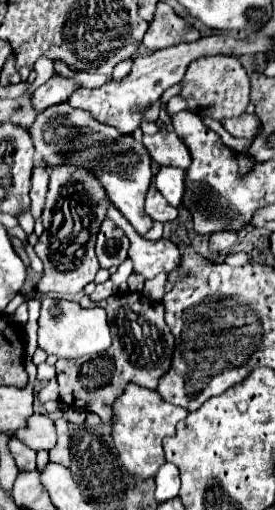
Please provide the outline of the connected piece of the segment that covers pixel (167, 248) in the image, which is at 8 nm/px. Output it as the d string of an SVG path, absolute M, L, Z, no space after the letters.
M115 205L109 207L107 219L113 219L117 223L117 227L121 227L125 231L125 235L129 237L129 241L131 241L129 259L135 263L135 273L141 273L147 279L153 279L157 273L169 275L173 269L177 269L181 265L181 251L177 249L177 245L173 241L165 241L165 239L155 241L155 243L147 241L115 209Z

